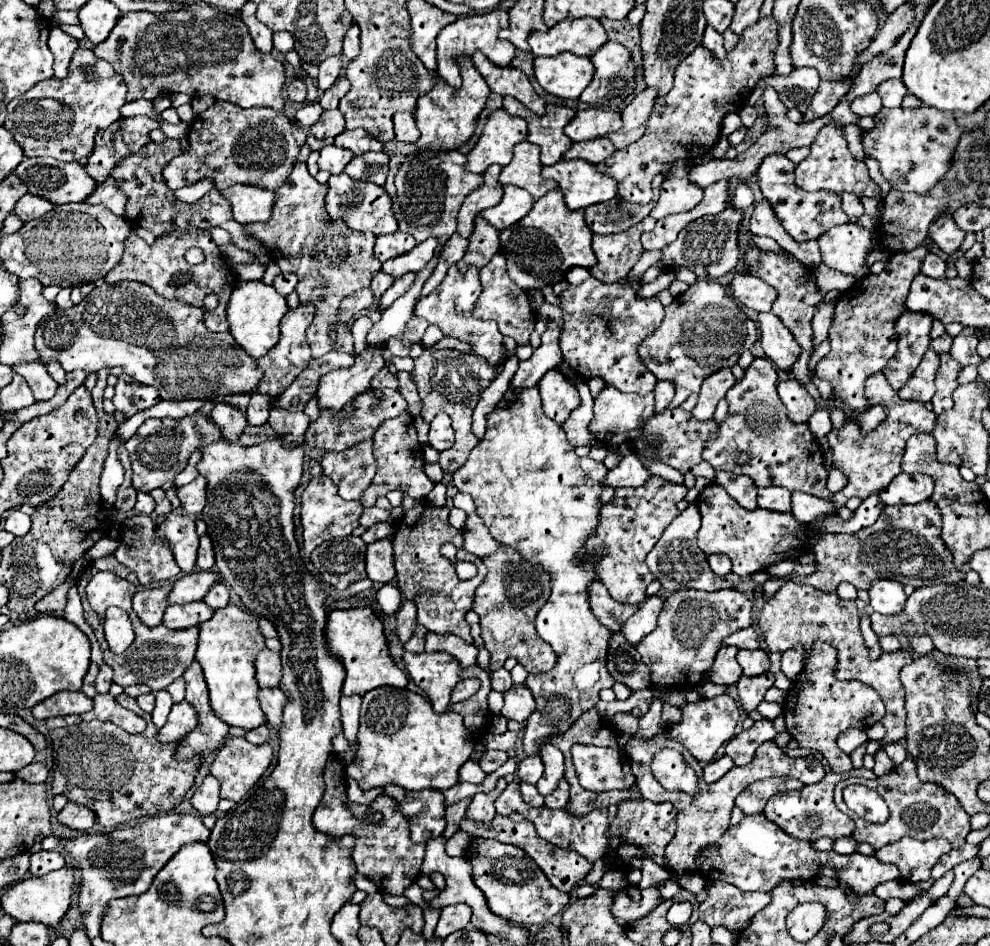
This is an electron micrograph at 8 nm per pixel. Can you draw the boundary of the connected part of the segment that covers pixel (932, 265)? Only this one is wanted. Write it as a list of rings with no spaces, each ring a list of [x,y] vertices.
[[[928,254],[922,262],[922,272],[930,278],[944,278],[946,272],[946,262],[942,258],[938,258],[936,254]]]

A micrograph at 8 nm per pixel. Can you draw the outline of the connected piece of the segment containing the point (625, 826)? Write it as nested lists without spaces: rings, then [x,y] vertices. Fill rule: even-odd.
[[[632,798],[618,804],[618,814],[610,822],[608,832],[608,848],[604,852],[604,860],[608,868],[616,868],[622,872],[630,872],[632,858],[650,858],[658,866],[666,866],[668,860],[664,860],[664,850],[668,842],[674,838],[674,820],[676,820],[676,806],[672,802],[650,802],[644,798]],[[614,838],[620,842],[614,846]]]

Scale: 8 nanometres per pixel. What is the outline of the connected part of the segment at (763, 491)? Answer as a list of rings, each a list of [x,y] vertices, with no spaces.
[[[760,488],[758,490],[758,506],[764,510],[790,512],[790,490],[784,488]]]

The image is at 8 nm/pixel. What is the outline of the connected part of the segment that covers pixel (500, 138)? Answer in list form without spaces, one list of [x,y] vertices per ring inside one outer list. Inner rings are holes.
[[[496,110],[486,122],[484,134],[480,136],[474,150],[468,154],[466,170],[474,174],[484,174],[490,164],[506,166],[514,156],[514,146],[524,142],[528,136],[528,126],[522,118],[510,116],[506,110]]]

